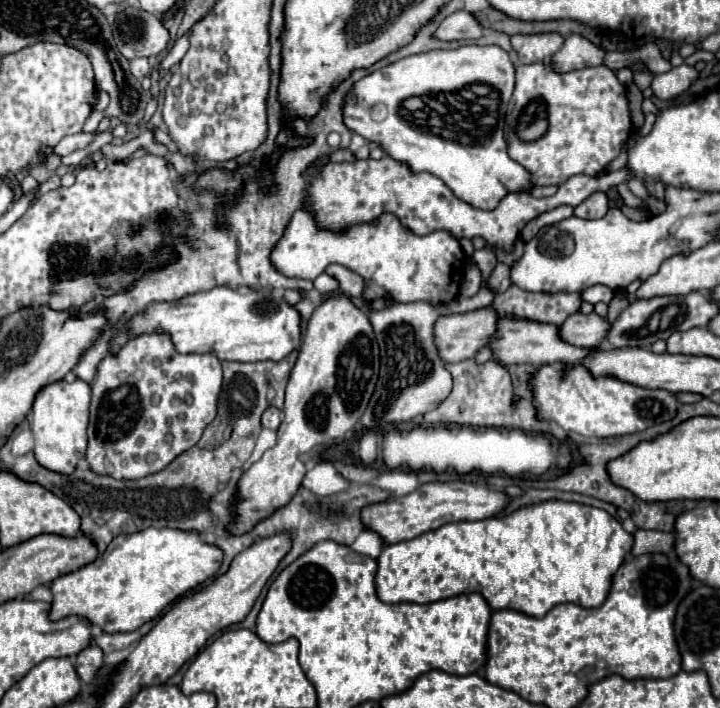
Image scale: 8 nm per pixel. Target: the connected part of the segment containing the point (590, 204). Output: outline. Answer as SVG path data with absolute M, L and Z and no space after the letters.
M602 191L586 199L586 203L580 203L578 207L574 207L574 215L580 219L600 219L606 215L606 211L608 211L608 199L606 199L606 193Z

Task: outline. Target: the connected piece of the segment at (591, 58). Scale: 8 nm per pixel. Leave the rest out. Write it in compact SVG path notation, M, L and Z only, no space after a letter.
M580 35L566 37L564 45L548 59L548 67L556 73L568 73L582 67L596 67L604 59L604 51Z

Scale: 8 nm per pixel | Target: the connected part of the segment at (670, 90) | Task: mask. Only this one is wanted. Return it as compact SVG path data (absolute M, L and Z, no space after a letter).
M684 63L680 67L674 67L668 73L654 75L652 91L660 99L672 99L672 97L680 95L682 91L686 91L690 87L690 83L696 81L696 79L698 79L698 71Z

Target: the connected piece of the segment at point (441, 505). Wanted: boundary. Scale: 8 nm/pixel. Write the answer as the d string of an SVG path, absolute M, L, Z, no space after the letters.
M450 481L450 483L424 483L420 489L398 497L390 503L376 503L362 511L362 521L368 529L376 531L384 543L398 543L414 539L426 531L440 527L444 521L478 521L498 515L506 509L510 497L504 491L494 491L488 485L468 483L468 481Z

